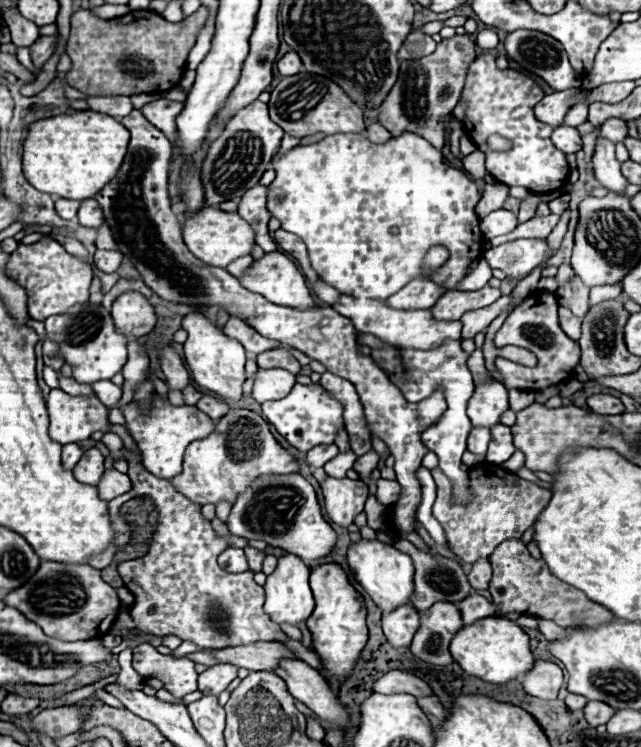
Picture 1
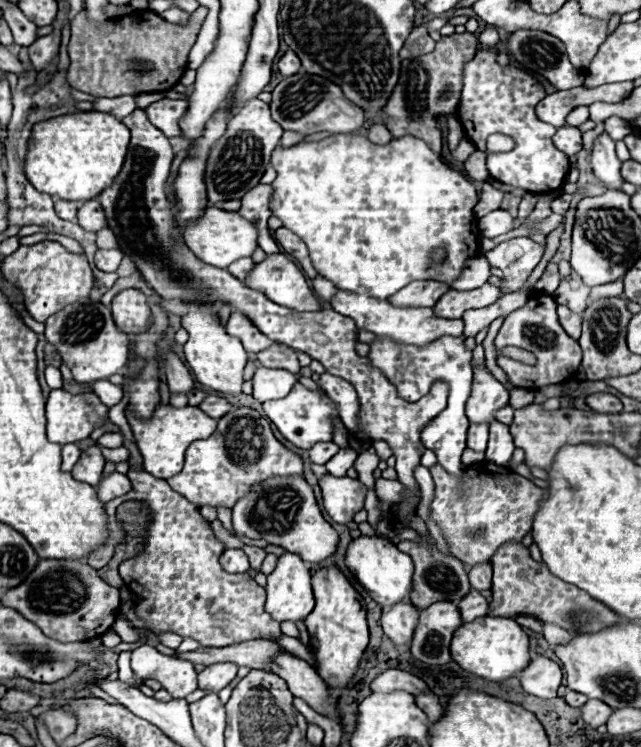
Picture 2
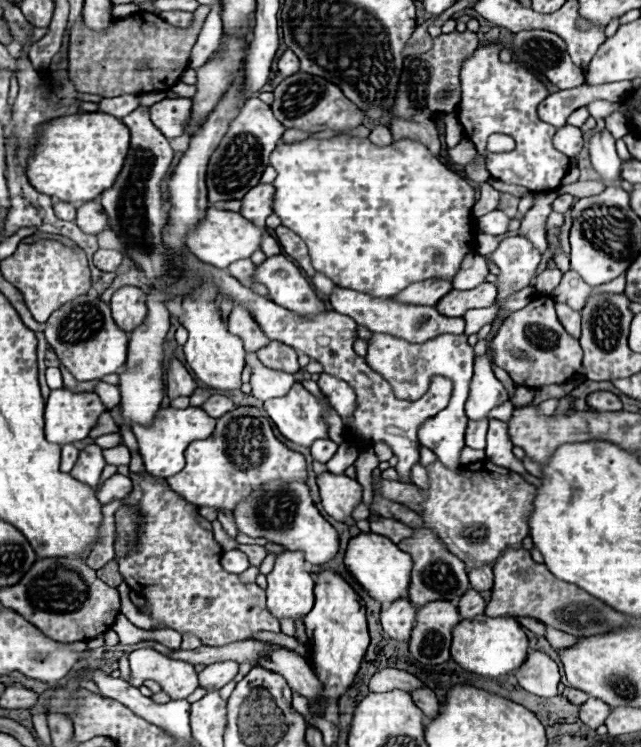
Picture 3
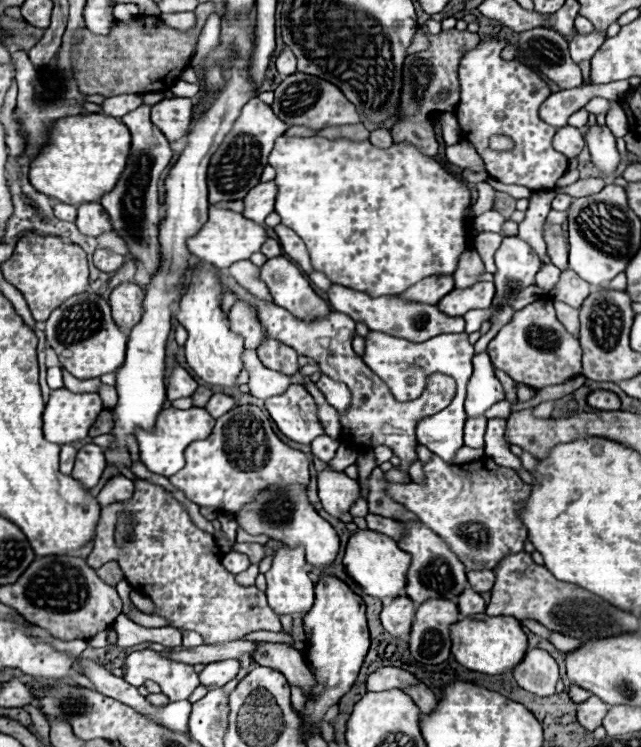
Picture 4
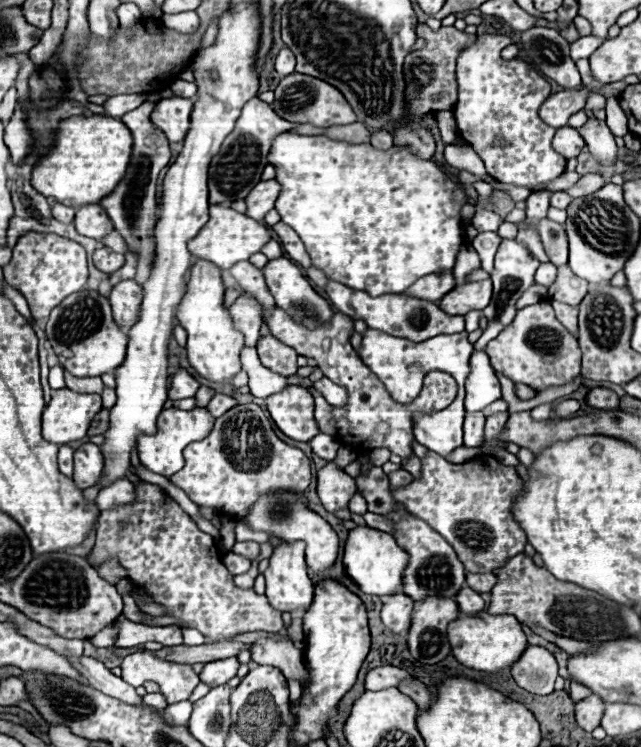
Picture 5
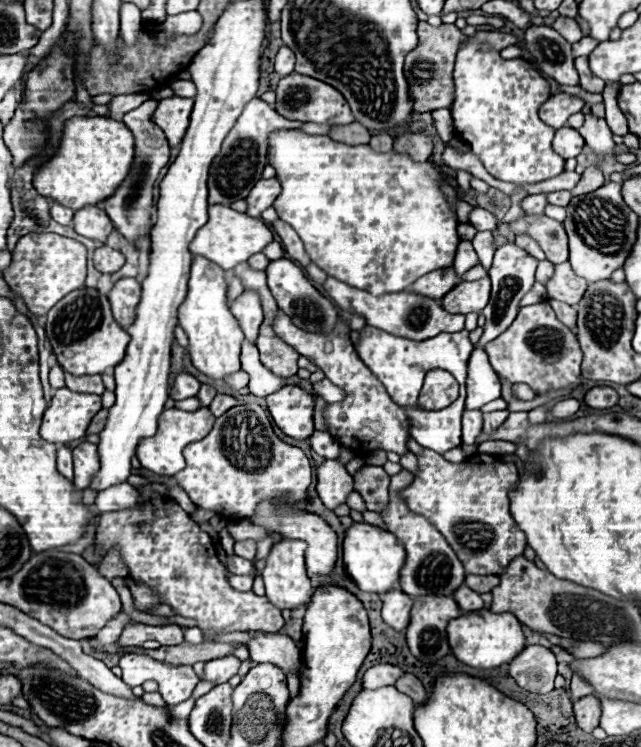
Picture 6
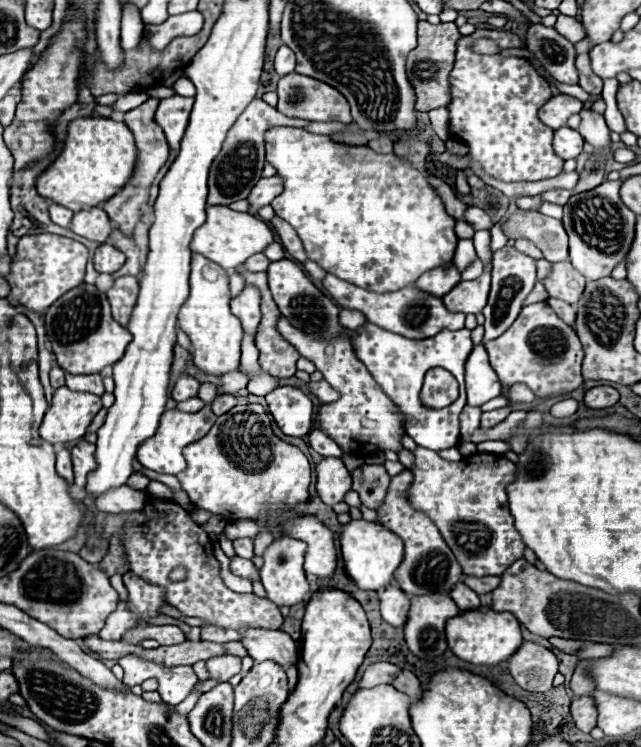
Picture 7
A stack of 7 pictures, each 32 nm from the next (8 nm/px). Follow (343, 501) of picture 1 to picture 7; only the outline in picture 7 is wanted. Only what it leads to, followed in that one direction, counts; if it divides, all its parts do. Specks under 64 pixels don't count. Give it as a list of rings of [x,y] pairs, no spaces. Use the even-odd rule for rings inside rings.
[[[324,458],[316,464],[316,490],[324,504],[334,506],[336,502],[342,502],[350,486],[350,472],[340,458]]]

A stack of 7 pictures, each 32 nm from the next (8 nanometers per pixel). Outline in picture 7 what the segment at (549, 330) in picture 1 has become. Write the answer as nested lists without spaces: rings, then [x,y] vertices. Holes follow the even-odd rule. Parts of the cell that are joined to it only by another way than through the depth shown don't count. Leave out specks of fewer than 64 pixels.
[[[546,302],[524,306],[514,324],[502,336],[488,340],[484,346],[490,356],[490,366],[498,374],[502,386],[520,382],[526,384],[536,394],[536,398],[550,398],[572,392],[582,384],[580,340],[576,332],[564,320],[560,320]]]

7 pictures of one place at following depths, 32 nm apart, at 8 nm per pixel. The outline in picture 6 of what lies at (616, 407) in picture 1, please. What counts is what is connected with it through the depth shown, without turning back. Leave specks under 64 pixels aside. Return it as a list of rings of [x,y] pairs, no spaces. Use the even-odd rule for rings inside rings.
[[[598,386],[598,388],[592,388],[586,392],[586,398],[584,402],[592,408],[612,408],[618,404],[618,392],[614,388],[608,388],[608,386]]]

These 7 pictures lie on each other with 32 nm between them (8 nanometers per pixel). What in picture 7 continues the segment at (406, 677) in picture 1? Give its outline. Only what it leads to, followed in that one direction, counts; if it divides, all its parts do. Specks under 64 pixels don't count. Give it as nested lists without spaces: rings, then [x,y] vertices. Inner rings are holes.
[[[376,662],[376,664],[370,664],[366,668],[366,672],[362,674],[358,686],[360,688],[374,688],[378,684],[390,684],[392,678],[400,672],[398,666],[394,664],[388,664],[388,662]]]

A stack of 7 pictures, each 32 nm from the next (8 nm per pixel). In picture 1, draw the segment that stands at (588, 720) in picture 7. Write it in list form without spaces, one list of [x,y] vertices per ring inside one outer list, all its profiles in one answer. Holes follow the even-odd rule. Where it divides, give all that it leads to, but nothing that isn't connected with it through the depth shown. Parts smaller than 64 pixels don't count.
[[[588,702],[584,706],[584,718],[592,728],[596,728],[600,724],[606,724],[612,718],[614,712],[616,710],[612,710],[612,706],[608,706],[604,702]]]

